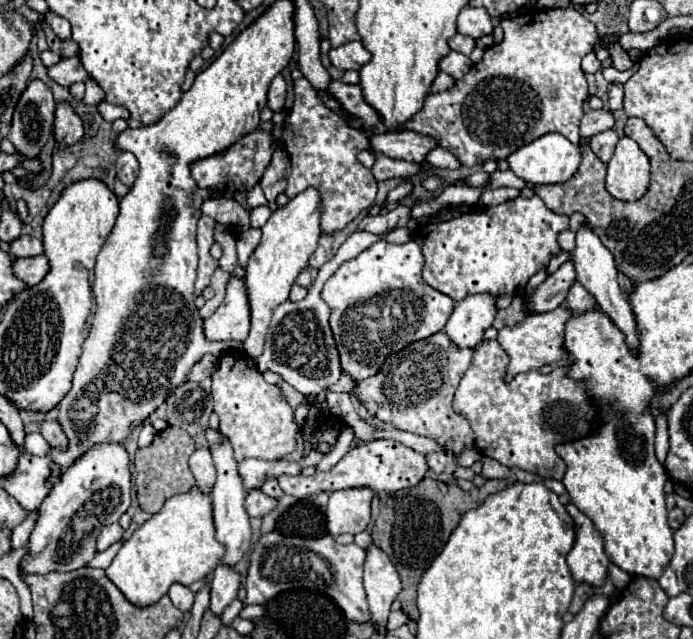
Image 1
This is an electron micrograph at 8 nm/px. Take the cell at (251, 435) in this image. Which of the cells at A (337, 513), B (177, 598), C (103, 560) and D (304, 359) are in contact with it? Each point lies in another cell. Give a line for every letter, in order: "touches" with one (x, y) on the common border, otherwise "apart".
A: apart
B: apart
C: apart
D: touches (253, 369)

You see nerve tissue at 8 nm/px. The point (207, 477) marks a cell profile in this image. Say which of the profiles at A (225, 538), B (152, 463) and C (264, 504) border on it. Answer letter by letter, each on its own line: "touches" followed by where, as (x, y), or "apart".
A: touches (215, 469)
B: touches (190, 469)
C: apart

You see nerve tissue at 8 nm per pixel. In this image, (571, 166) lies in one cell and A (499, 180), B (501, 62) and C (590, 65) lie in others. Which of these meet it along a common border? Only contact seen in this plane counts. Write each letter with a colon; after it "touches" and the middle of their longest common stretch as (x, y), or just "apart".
A: touches (517, 175)
B: touches (540, 137)
C: apart

